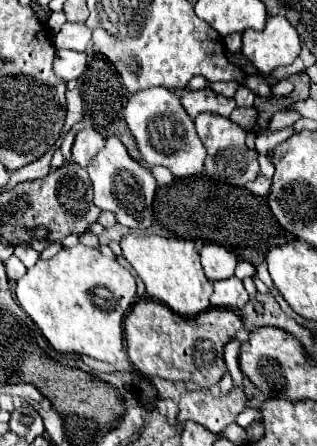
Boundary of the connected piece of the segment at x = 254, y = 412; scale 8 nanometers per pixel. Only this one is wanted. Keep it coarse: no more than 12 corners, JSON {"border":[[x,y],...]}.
{"border":[[244,408],[236,424],[246,428],[260,418],[260,408]]}

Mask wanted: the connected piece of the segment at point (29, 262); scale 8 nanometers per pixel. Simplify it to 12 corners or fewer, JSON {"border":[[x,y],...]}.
{"border":[[17,245],[14,255],[26,267],[40,259],[40,253],[26,245]]}

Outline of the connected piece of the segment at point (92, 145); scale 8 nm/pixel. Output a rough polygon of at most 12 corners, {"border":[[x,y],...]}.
{"border":[[82,128],[72,146],[72,160],[86,168],[104,138],[94,128]]}

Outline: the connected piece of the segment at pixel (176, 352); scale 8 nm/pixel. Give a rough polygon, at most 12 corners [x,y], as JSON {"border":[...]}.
{"border":[[140,300],[124,322],[142,374],[212,388],[238,314]]}

